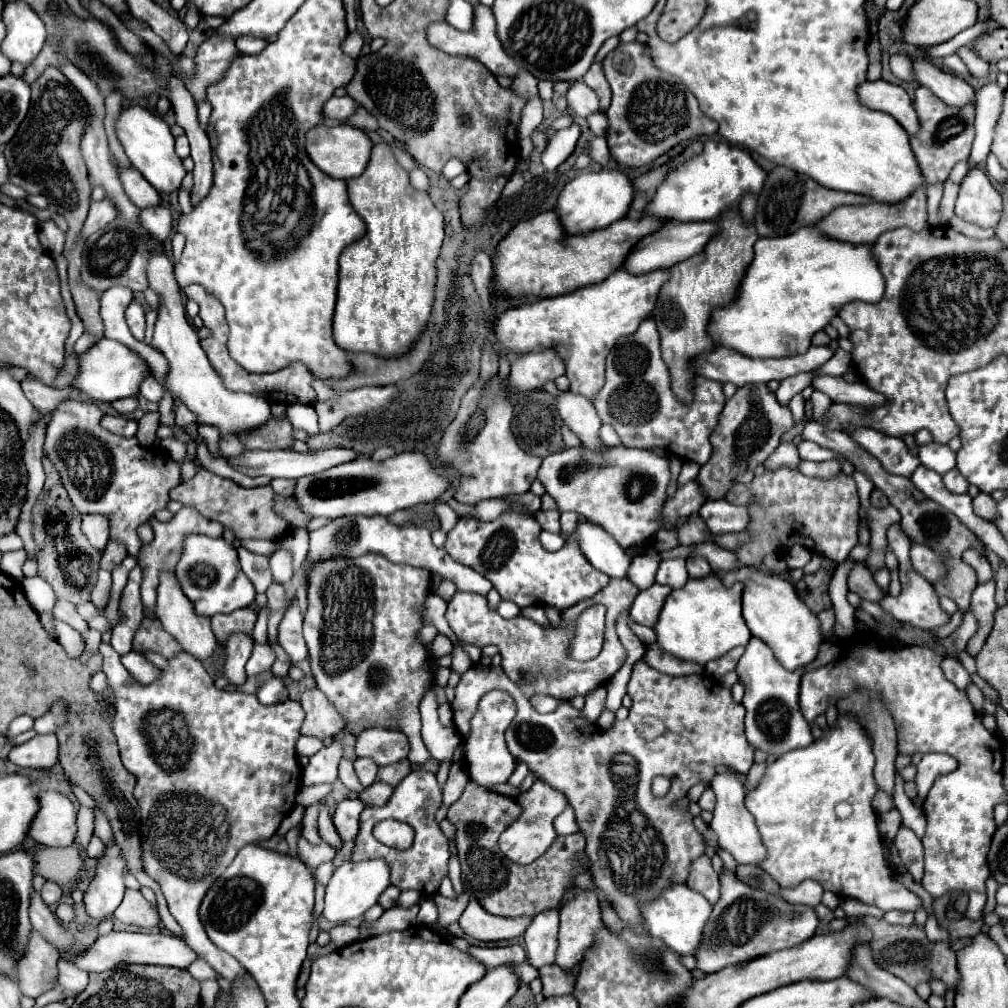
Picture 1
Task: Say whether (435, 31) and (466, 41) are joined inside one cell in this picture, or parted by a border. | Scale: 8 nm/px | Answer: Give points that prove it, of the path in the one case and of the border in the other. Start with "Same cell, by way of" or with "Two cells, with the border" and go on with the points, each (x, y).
Same cell, by way of (457, 34)

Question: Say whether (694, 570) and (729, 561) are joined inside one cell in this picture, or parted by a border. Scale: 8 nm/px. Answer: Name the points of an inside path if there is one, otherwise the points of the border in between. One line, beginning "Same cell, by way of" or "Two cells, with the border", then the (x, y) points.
Two cells, with the border (690, 557), (703, 556), (703, 558), (706, 558), (707, 562), (709, 562), (709, 564), (711, 565), (712, 571)

